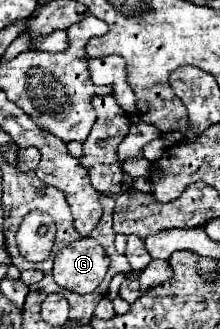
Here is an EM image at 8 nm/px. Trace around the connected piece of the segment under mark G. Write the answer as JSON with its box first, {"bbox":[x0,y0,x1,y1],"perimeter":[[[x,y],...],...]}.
{"bbox":[53,238,109,294],"perimeter":[[[81,238],[57,252],[53,278],[65,290],[89,294],[105,278],[109,264],[109,256],[97,240]]]}

